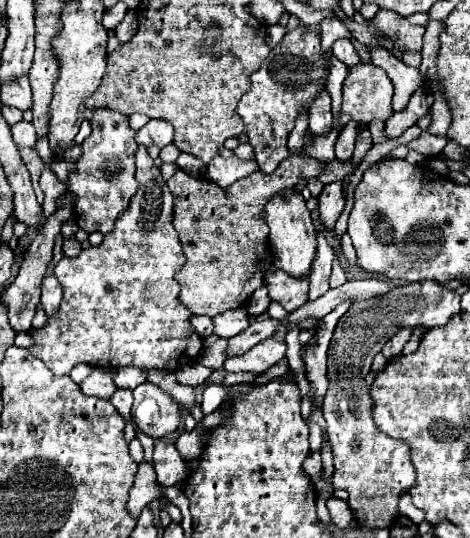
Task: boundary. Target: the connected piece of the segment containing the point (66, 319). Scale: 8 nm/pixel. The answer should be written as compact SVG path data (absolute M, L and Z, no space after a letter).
M145 146L137 150L137 172L135 178L139 188L129 202L129 208L117 216L115 228L105 234L105 240L99 246L89 246L81 250L75 258L61 258L53 272L63 286L63 302L57 310L57 316L51 316L45 328L33 328L33 344L29 352L37 356L45 366L57 374L69 374L75 364L91 364L99 368L179 368L199 358L203 350L203 338L191 326L189 308L179 300L179 284L175 274L185 264L185 254L173 228L173 196L161 178L159 168L147 154Z

